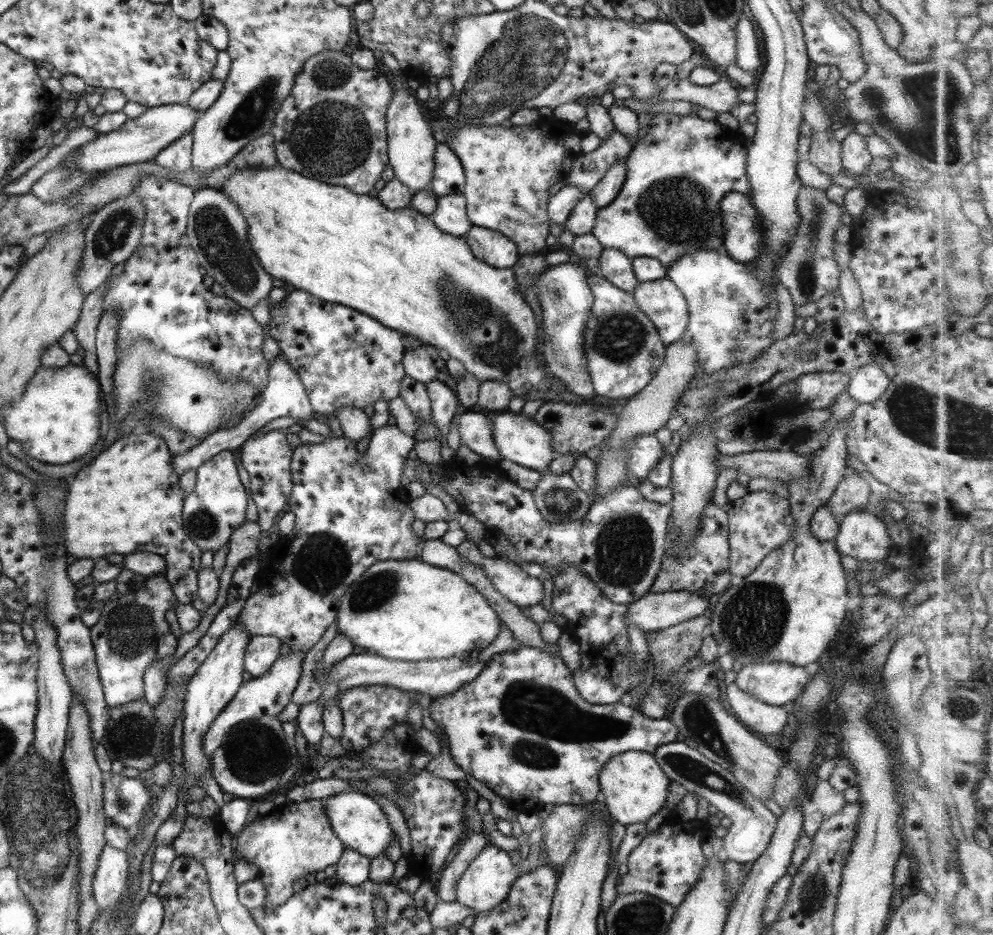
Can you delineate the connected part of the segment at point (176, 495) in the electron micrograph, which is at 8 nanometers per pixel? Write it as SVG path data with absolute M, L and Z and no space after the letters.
M143 429L118 438L91 466L75 474L73 492L67 492L65 512L62 512L66 554L92 560L105 554L155 554L166 564L164 577L176 602L191 603L198 598L197 573L202 552L183 533L184 498L163 439Z

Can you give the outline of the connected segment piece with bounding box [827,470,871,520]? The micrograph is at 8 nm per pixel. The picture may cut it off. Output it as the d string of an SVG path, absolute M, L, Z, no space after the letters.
M852 470L832 488L827 502L830 504L830 511L838 520L843 513L857 510L867 503L869 494L871 492L865 478L861 478L855 470Z

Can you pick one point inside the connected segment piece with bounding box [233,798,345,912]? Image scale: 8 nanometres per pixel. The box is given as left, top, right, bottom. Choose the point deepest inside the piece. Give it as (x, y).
(293, 840)

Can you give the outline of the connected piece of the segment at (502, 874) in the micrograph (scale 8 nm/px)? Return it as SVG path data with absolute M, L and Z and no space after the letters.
M486 844L480 853L469 863L459 881L455 884L455 900L457 903L471 909L473 916L477 917L487 911L495 909L507 897L512 883L518 878L519 871L515 858L499 847Z

